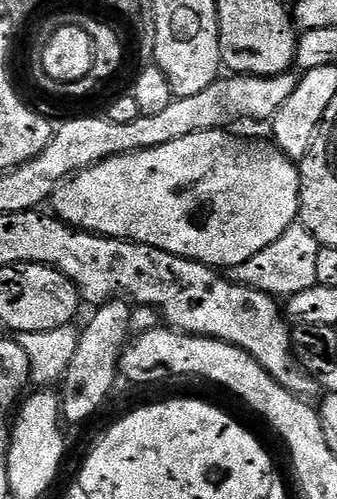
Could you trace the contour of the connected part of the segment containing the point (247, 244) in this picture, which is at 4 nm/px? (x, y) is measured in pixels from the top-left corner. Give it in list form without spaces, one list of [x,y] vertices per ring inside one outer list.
[[[224,130],[195,132],[150,150],[107,156],[89,168],[83,168],[79,174],[69,176],[52,195],[51,211],[73,228],[154,246],[217,270],[234,268],[278,241],[288,227],[297,223],[300,169],[267,139],[251,144],[240,136],[228,134]]]

